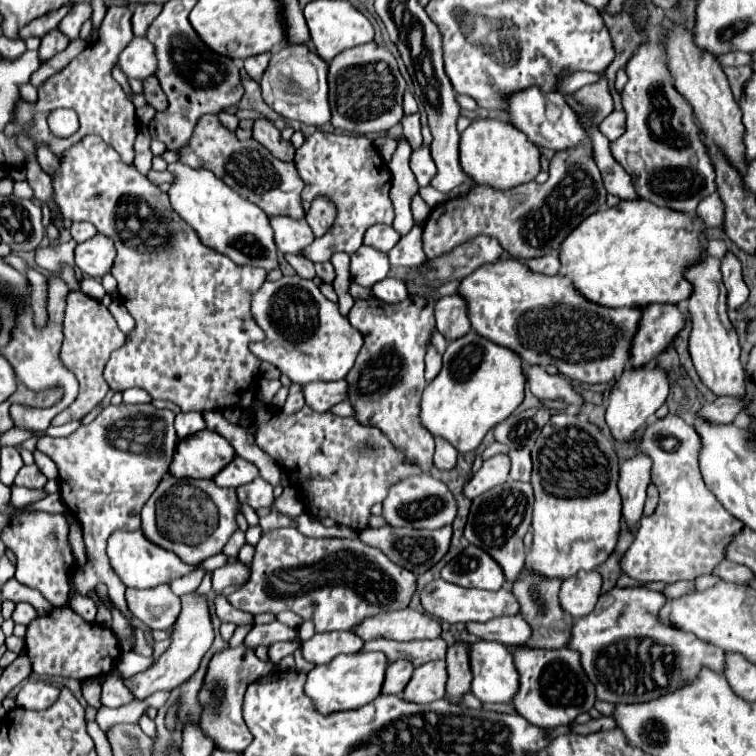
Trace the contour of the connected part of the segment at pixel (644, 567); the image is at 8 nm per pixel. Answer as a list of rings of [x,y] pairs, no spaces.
[[[667,415],[665,419],[651,421],[645,429],[645,435],[639,443],[639,447],[653,459],[653,469],[651,469],[651,483],[657,485],[659,489],[659,505],[653,515],[641,519],[641,527],[637,531],[637,537],[629,551],[621,559],[623,571],[639,581],[665,581],[665,583],[675,583],[683,579],[697,579],[701,575],[707,575],[725,559],[725,543],[737,535],[737,531],[743,529],[743,523],[733,519],[721,503],[715,499],[713,493],[707,491],[703,483],[703,475],[699,469],[699,451],[701,451],[701,439],[695,431],[693,425],[689,425],[683,417],[679,415]]]

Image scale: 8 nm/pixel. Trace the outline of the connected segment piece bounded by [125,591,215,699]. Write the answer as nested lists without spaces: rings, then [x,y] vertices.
[[[197,591],[181,595],[181,613],[179,613],[179,617],[177,617],[177,621],[173,625],[169,649],[157,659],[157,663],[151,669],[129,677],[125,681],[127,687],[133,691],[135,699],[145,699],[145,697],[149,697],[151,693],[155,693],[159,689],[175,689],[175,687],[179,687],[181,683],[185,683],[197,671],[199,661],[209,651],[213,639],[215,639],[215,631],[213,631],[213,623],[211,623],[211,615],[209,615],[207,597],[197,593]]]

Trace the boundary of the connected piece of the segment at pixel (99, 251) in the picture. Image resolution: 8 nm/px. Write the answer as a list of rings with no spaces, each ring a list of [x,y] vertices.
[[[101,233],[75,247],[75,267],[79,267],[85,275],[93,279],[101,279],[105,273],[109,273],[113,259],[115,259],[113,241]]]

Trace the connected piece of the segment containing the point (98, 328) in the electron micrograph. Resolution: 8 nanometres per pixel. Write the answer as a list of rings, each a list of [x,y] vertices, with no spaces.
[[[71,291],[67,297],[65,321],[63,321],[63,347],[61,347],[61,361],[75,373],[79,379],[79,397],[71,407],[61,411],[53,417],[51,425],[65,425],[69,421],[81,419],[91,413],[103,397],[109,393],[109,385],[103,379],[103,367],[109,361],[111,351],[117,349],[125,341],[125,333],[117,327],[109,309],[101,303],[85,295],[83,291]]]

